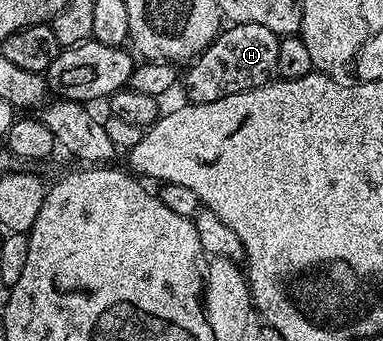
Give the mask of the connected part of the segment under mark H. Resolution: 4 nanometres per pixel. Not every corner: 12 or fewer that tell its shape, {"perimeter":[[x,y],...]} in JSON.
{"perimeter":[[267,26],[217,33],[184,73],[184,99],[219,102],[277,76]]}

